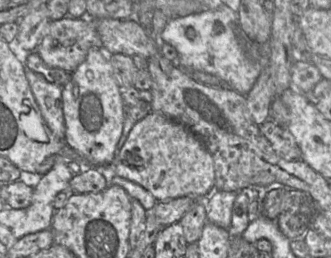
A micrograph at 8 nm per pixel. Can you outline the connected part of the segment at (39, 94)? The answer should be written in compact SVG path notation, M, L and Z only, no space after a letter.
M26 61L21 63L45 124L56 138L64 140L66 132L62 104L64 86L48 82L41 74L32 71Z

